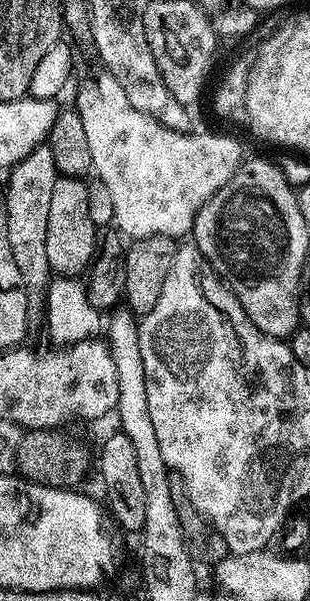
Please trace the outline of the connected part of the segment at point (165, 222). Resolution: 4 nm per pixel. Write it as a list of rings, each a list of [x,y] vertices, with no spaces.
[[[101,73],[101,76],[97,79],[97,84],[89,83],[78,93],[75,110],[79,113],[79,117],[83,117],[83,129],[87,132],[87,145],[91,148],[93,171],[95,175],[101,178],[102,184],[100,183],[100,186],[103,188],[103,191],[103,186],[105,186],[105,191],[109,194],[110,201],[113,202],[113,219],[117,222],[114,223],[116,230],[120,231],[122,236],[128,237],[130,240],[151,237],[152,235],[188,236],[193,230],[193,222],[201,206],[219,189],[223,189],[223,185],[227,185],[229,178],[237,172],[237,168],[243,162],[243,154],[241,155],[241,149],[243,150],[242,144],[232,134],[230,136],[193,135],[194,133],[182,133],[167,129],[159,121],[147,117],[147,113],[139,113],[139,109],[135,109],[135,105],[131,105],[131,101],[127,101],[127,93],[123,93],[123,85],[119,85],[119,81],[115,81],[115,77],[108,73]]]

